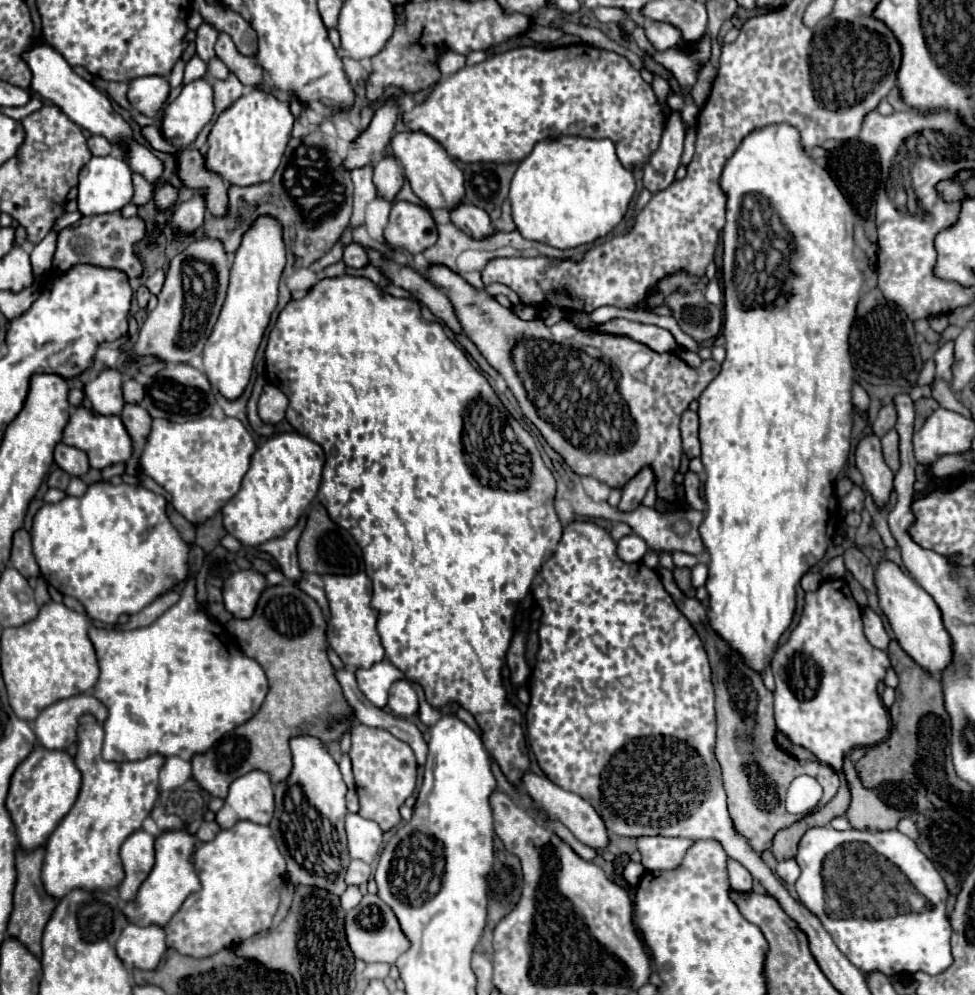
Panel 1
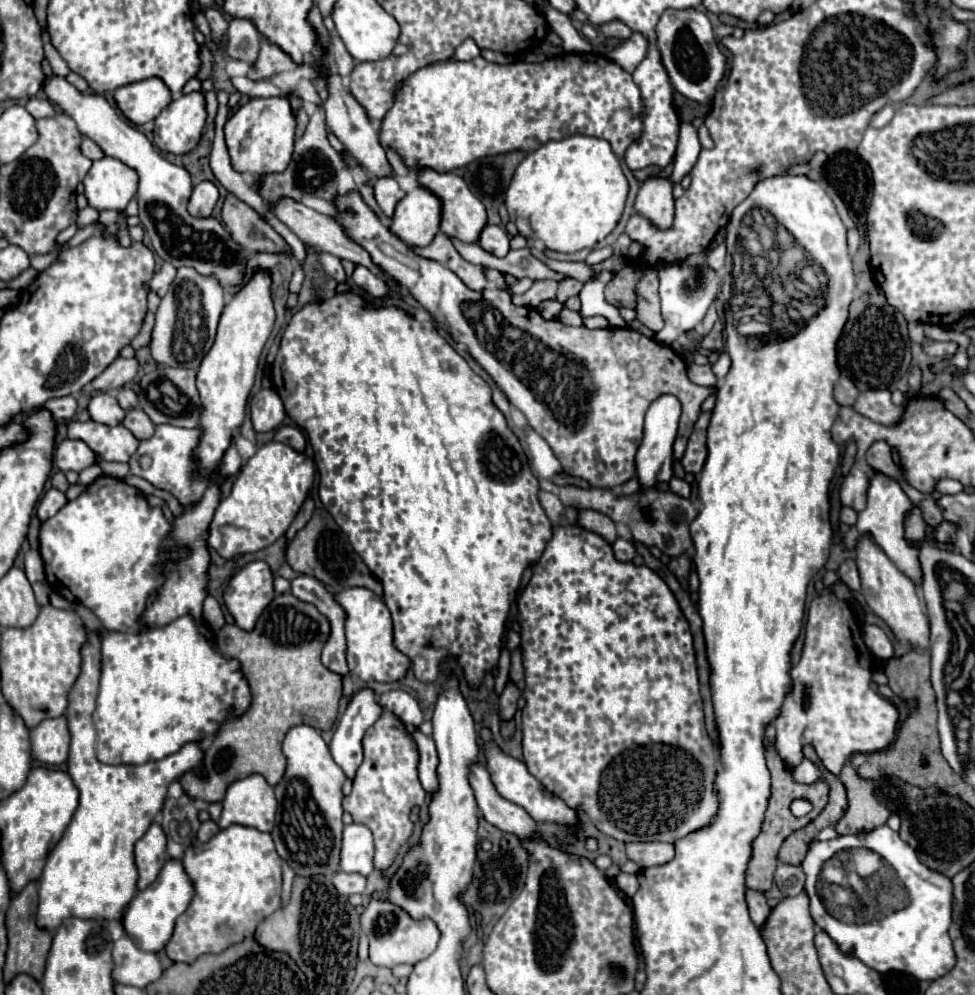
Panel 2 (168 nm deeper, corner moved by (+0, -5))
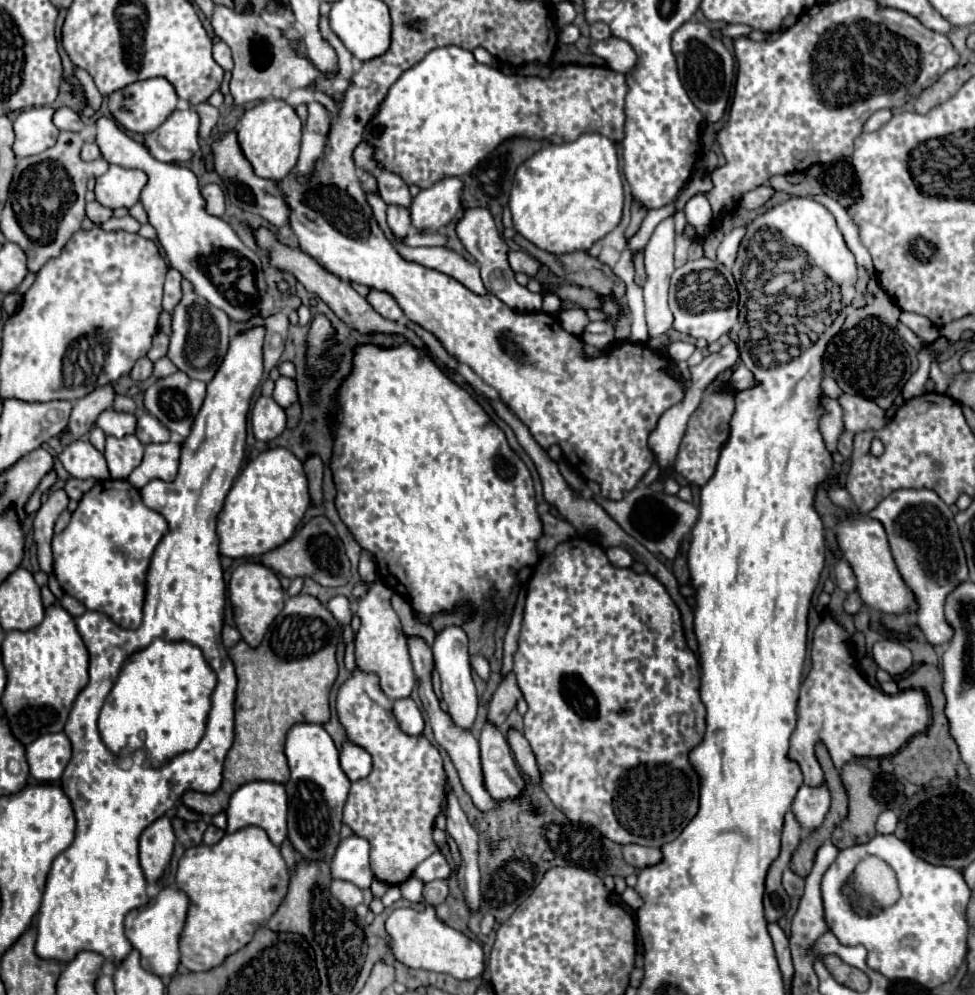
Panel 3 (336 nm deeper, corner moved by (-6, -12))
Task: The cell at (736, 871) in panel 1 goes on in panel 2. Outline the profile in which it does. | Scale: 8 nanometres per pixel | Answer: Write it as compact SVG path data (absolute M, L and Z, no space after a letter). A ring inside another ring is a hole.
M747 890L747 904L749 904L749 914L751 914L751 920L755 922L757 928L763 928L767 918L769 918L769 904L765 902L765 896L761 892L753 892L753 890Z

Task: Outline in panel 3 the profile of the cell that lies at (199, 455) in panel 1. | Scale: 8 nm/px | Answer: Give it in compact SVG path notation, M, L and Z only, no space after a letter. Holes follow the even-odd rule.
M167 441L167 443L151 443L145 447L145 457L139 467L133 469L133 473L127 477L131 485L137 489L145 487L149 481L165 481L171 483L177 477L179 471L179 455L181 455L181 443Z

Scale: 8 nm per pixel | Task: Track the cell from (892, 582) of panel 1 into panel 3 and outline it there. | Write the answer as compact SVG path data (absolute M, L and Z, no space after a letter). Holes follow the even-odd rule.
M841 517L837 523L837 541L857 577L857 593L863 603L867 603L873 611L879 611L885 615L905 615L905 613L917 611L915 595L903 581L893 561L893 555L889 551L889 543L885 537L885 529L879 521L869 517L851 517L851 519Z

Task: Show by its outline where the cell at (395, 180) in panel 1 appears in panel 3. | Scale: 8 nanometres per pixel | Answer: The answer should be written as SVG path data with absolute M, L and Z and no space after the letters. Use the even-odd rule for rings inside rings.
M387 205L387 223L397 237L405 237L411 227L409 209L401 205Z

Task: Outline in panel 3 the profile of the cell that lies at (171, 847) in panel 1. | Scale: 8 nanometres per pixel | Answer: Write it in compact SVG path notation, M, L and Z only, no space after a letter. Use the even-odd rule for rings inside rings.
M165 885L159 889L155 899L149 899L147 905L133 909L127 915L125 935L131 941L131 945L141 953L141 965L149 973L155 973L159 977L175 973L179 965L179 939L187 919L187 909L189 909L189 897L181 889Z

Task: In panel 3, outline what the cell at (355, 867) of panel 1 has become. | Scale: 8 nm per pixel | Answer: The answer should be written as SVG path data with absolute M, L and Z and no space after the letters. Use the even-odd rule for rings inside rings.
M335 879L335 881L331 883L331 891L335 893L335 897L337 897L343 905L347 905L347 907L351 907L351 909L363 903L363 891L361 891L357 885L349 883L349 881Z

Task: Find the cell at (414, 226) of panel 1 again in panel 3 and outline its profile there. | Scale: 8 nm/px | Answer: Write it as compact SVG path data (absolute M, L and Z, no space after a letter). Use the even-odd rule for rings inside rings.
M445 177L429 189L421 189L411 203L411 223L417 231L439 231L449 225L461 209L461 181Z

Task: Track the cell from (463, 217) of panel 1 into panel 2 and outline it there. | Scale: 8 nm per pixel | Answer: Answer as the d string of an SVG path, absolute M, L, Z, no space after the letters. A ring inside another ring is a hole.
M485 226L483 232L481 232L481 238L479 238L479 246L483 250L487 250L489 254L497 256L497 258L503 258L507 256L509 252L509 234L499 228L499 226Z

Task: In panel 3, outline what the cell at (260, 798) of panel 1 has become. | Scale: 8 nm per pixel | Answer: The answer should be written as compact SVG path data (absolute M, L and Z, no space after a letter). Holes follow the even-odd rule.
M251 781L241 785L229 801L227 807L227 831L235 833L243 827L255 825L267 831L269 839L275 845L281 845L287 837L287 793L281 783L271 783L271 781Z

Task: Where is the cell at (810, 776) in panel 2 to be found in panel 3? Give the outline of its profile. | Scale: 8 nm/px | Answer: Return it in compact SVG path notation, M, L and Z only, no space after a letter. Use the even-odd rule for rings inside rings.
M803 783L795 795L791 811L795 813L801 827L813 831L823 823L829 803L831 803L831 797L829 797L829 789L825 783L817 787L809 787Z

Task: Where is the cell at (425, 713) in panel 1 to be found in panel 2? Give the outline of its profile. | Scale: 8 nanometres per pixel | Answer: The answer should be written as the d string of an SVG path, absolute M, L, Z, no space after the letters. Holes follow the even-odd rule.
M361 690L353 696L351 704L341 716L329 742L329 750L335 764L343 768L347 778L353 778L355 770L363 762L361 738L365 736L365 730L373 726L379 714L381 706L375 700L375 694L371 690Z

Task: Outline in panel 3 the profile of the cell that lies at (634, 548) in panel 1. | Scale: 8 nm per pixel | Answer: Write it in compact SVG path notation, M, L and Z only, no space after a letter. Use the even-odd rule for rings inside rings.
M609 547L605 553L607 553L611 565L615 565L615 567L631 567L633 565L633 557L623 547Z

